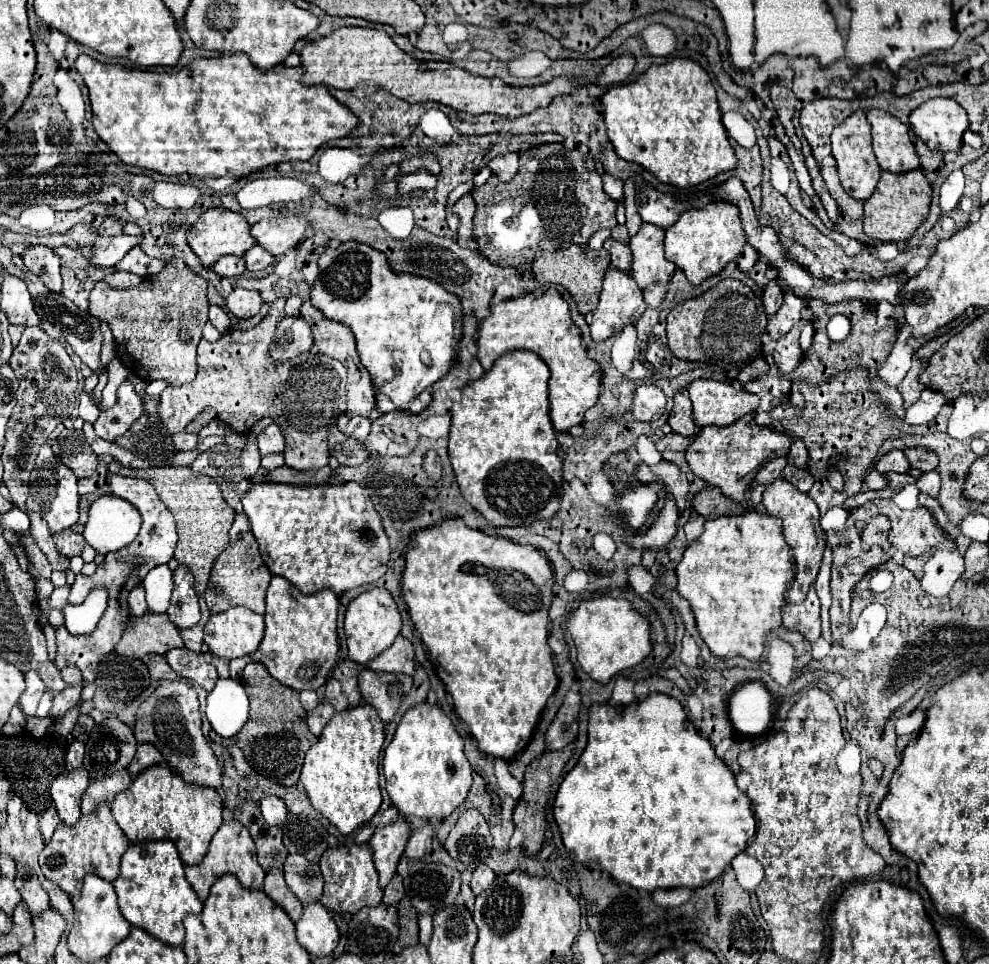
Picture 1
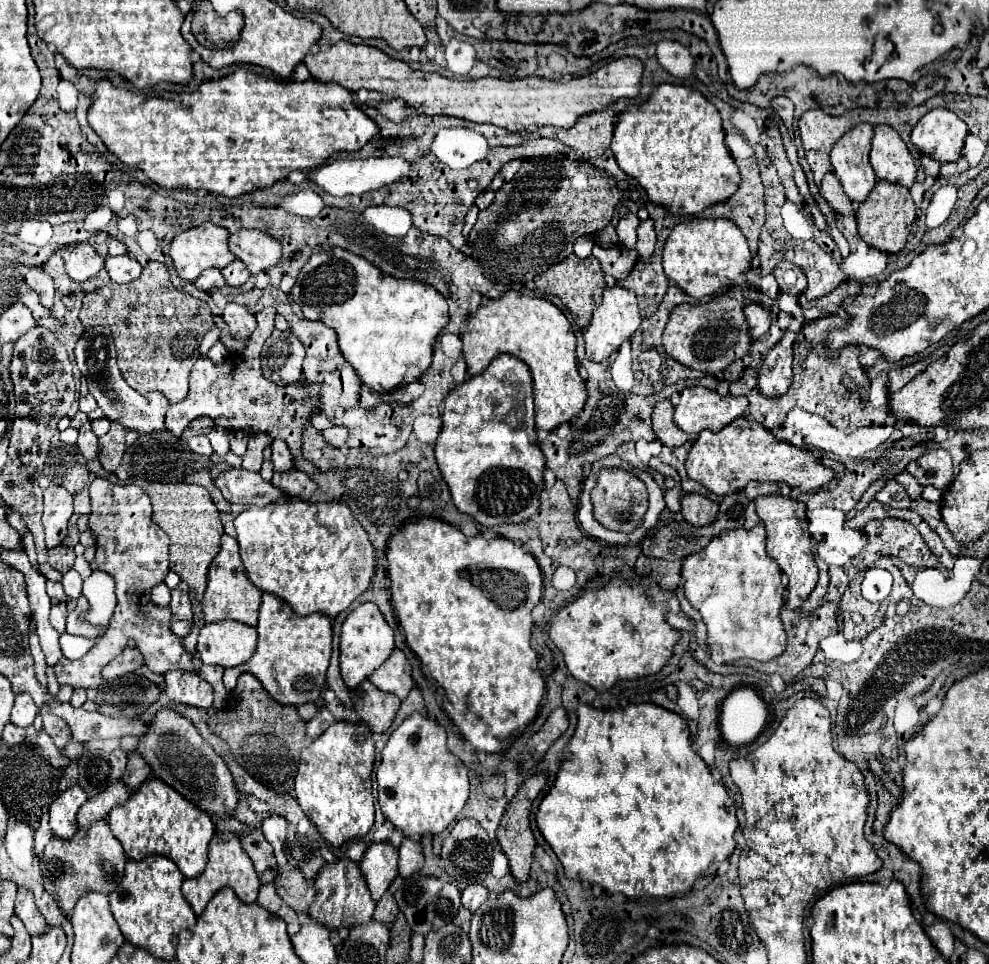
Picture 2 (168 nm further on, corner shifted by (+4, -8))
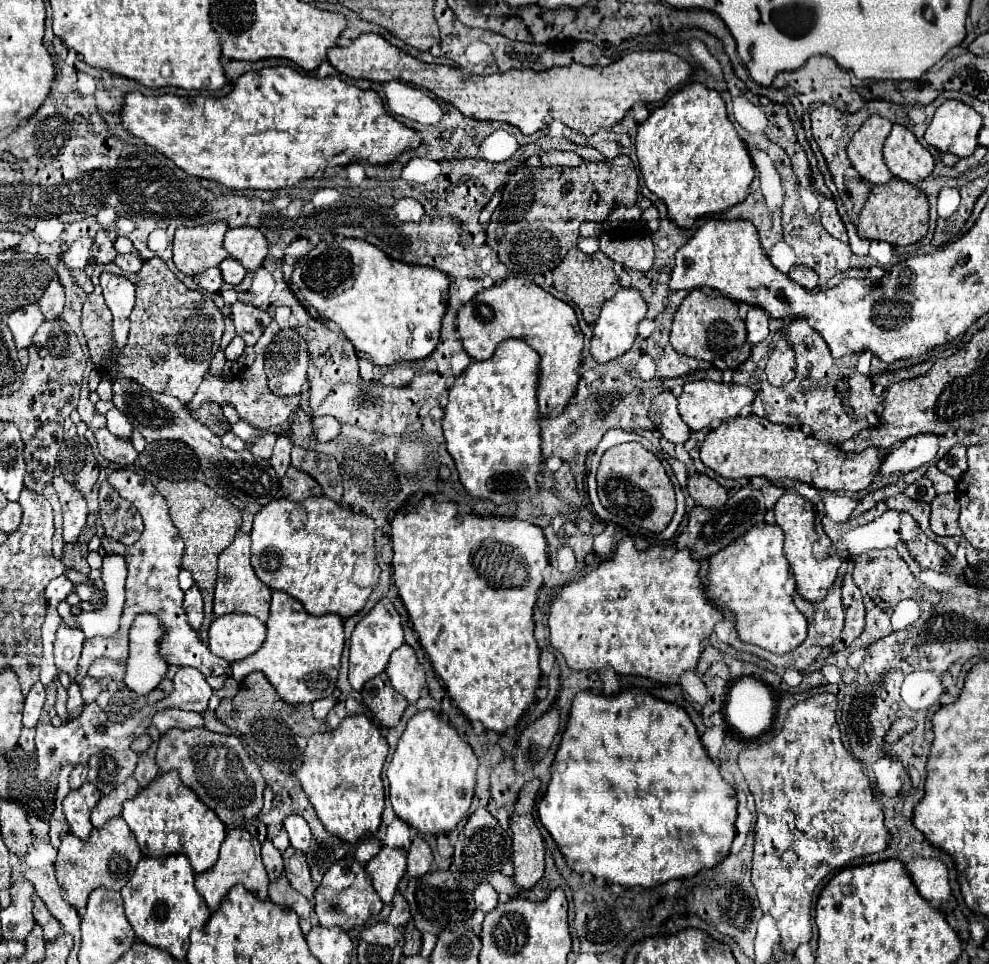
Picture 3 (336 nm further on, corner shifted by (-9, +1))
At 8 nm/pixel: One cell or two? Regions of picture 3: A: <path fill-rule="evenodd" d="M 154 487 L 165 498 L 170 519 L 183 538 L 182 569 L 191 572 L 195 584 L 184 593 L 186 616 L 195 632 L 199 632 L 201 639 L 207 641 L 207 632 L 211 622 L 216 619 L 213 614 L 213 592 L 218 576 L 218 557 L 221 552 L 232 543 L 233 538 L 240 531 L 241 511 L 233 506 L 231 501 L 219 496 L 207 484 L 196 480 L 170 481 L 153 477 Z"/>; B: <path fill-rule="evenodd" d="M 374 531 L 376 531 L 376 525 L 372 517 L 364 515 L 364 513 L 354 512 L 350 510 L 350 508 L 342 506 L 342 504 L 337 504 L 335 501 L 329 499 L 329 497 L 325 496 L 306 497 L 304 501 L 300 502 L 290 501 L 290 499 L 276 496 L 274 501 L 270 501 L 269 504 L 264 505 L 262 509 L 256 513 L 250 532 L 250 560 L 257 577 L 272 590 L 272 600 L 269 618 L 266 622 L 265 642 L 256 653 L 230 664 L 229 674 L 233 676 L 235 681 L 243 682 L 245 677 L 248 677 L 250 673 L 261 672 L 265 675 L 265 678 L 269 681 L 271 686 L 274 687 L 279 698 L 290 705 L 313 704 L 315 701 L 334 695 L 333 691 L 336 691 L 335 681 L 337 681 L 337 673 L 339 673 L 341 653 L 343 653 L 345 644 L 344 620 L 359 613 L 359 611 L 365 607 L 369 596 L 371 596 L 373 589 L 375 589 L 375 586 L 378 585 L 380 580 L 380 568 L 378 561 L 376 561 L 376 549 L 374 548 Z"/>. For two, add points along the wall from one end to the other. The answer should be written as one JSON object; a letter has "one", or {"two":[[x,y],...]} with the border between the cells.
{"A":{"two":[[194,585],[201,593],[203,603],[203,621],[198,631]]},"B":{"two":[[272,590],[282,590],[290,594],[311,614],[334,613],[343,620]]}}

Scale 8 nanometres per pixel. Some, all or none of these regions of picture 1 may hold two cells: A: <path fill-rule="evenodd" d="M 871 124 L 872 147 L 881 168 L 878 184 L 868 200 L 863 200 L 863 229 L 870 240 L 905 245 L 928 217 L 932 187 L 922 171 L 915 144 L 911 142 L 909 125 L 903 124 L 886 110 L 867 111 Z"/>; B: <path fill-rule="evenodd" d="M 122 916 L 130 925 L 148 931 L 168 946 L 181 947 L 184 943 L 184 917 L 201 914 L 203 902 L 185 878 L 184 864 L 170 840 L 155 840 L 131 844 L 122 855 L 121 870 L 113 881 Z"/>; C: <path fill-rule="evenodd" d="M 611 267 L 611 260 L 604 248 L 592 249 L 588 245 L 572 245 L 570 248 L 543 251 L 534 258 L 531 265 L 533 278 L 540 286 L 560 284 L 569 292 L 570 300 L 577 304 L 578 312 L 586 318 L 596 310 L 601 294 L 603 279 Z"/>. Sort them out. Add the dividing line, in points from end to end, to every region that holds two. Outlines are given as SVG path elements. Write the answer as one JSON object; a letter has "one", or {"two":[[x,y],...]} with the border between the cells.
{"A":{"two":[[920,168],[911,169],[904,173],[894,173],[887,170],[881,171]]},"B":"one","C":"one"}

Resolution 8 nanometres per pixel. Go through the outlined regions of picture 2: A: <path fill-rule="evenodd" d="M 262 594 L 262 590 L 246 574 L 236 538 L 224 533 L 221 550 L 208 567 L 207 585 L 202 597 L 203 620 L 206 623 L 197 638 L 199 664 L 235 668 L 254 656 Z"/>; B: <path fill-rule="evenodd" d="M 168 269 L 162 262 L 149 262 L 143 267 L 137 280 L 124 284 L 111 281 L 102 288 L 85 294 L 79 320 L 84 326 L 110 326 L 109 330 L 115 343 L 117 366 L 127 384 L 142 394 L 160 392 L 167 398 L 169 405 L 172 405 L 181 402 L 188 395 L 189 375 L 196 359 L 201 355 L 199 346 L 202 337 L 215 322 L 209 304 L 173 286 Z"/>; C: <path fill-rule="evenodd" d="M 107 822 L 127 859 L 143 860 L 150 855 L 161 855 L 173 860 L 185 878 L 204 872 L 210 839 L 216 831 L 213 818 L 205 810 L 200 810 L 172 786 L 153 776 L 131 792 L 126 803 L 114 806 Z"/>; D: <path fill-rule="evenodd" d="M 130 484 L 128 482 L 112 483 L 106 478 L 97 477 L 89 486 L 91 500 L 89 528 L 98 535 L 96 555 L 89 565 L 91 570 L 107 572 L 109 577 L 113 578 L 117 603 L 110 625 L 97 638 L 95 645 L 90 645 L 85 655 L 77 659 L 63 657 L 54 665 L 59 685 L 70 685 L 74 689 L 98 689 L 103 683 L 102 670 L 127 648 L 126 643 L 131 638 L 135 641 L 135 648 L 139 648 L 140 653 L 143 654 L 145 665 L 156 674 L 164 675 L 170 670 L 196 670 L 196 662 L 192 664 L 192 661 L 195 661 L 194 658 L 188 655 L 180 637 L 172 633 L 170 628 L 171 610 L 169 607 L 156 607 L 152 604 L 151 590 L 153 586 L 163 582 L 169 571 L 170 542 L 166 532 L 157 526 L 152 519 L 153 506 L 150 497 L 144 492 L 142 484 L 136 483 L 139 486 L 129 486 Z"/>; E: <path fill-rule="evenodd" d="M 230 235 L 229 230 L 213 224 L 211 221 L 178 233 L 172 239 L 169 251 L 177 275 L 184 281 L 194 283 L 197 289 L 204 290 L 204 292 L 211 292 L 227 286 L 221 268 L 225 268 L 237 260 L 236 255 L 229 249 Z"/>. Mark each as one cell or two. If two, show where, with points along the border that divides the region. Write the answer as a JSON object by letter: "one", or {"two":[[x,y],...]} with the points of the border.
{"A":{"two":[[206,623],[220,619],[235,619],[256,627]]},"B":"one","C":"one","D":"one","E":{"two":[[220,269],[218,267],[208,267],[192,282]]}}

